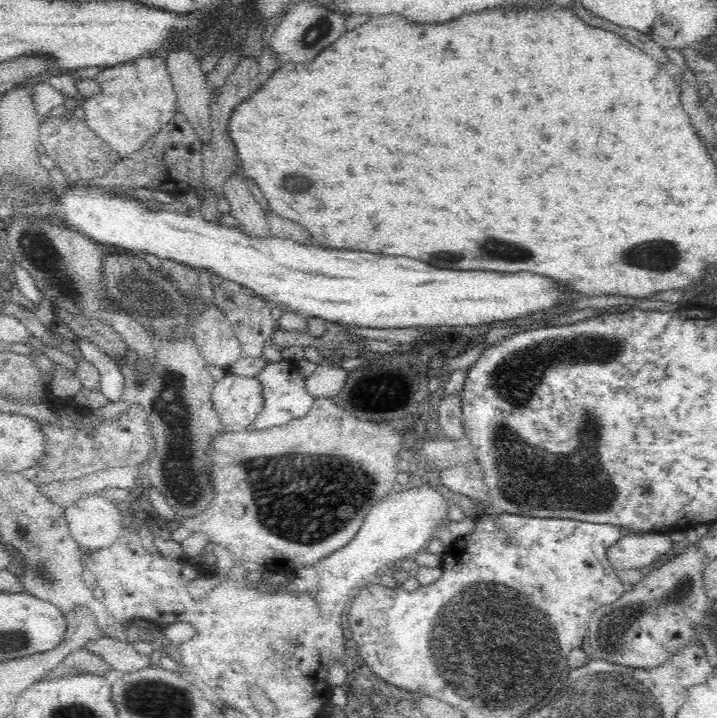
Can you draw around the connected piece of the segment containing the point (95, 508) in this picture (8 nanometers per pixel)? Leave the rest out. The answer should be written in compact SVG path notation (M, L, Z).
M100 495L75 500L64 509L64 516L78 544L92 551L112 546L122 528L123 513L115 503Z

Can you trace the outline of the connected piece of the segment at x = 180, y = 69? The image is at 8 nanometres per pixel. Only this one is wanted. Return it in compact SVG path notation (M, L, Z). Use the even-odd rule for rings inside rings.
M172 48L168 54L168 70L178 94L177 110L194 127L202 144L208 144L212 138L210 92L198 56L190 50Z

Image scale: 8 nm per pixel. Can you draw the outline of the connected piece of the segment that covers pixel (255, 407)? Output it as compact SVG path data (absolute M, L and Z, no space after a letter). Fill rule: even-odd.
M238 369L215 382L211 399L227 432L248 428L264 402L261 382L256 377L244 376Z

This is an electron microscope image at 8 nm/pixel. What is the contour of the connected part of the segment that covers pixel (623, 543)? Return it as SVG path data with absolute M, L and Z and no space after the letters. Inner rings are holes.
M670 532L630 533L620 537L606 551L610 565L616 571L649 567L672 548Z

